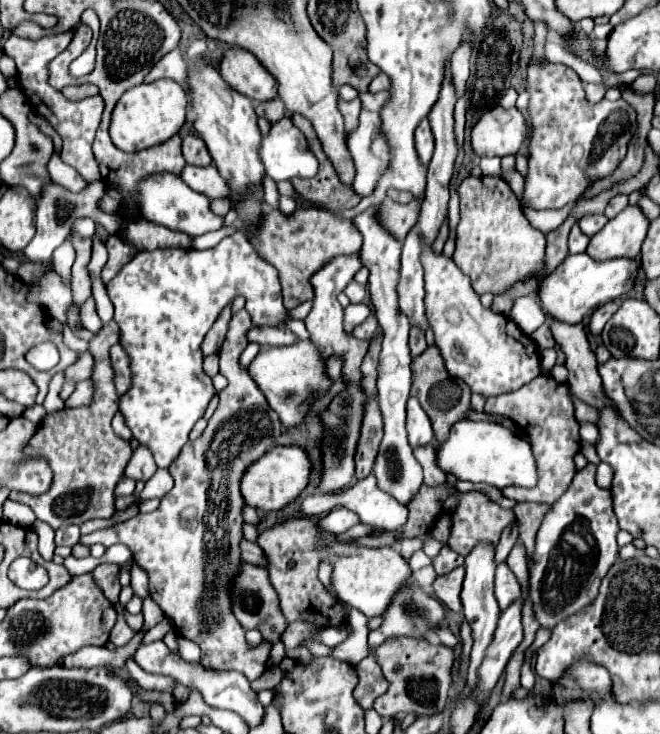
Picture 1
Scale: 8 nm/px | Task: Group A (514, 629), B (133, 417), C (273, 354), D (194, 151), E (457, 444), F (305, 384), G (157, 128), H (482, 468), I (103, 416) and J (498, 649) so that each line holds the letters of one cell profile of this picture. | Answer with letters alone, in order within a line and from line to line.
A J
B
C F
D
E H
G
I

